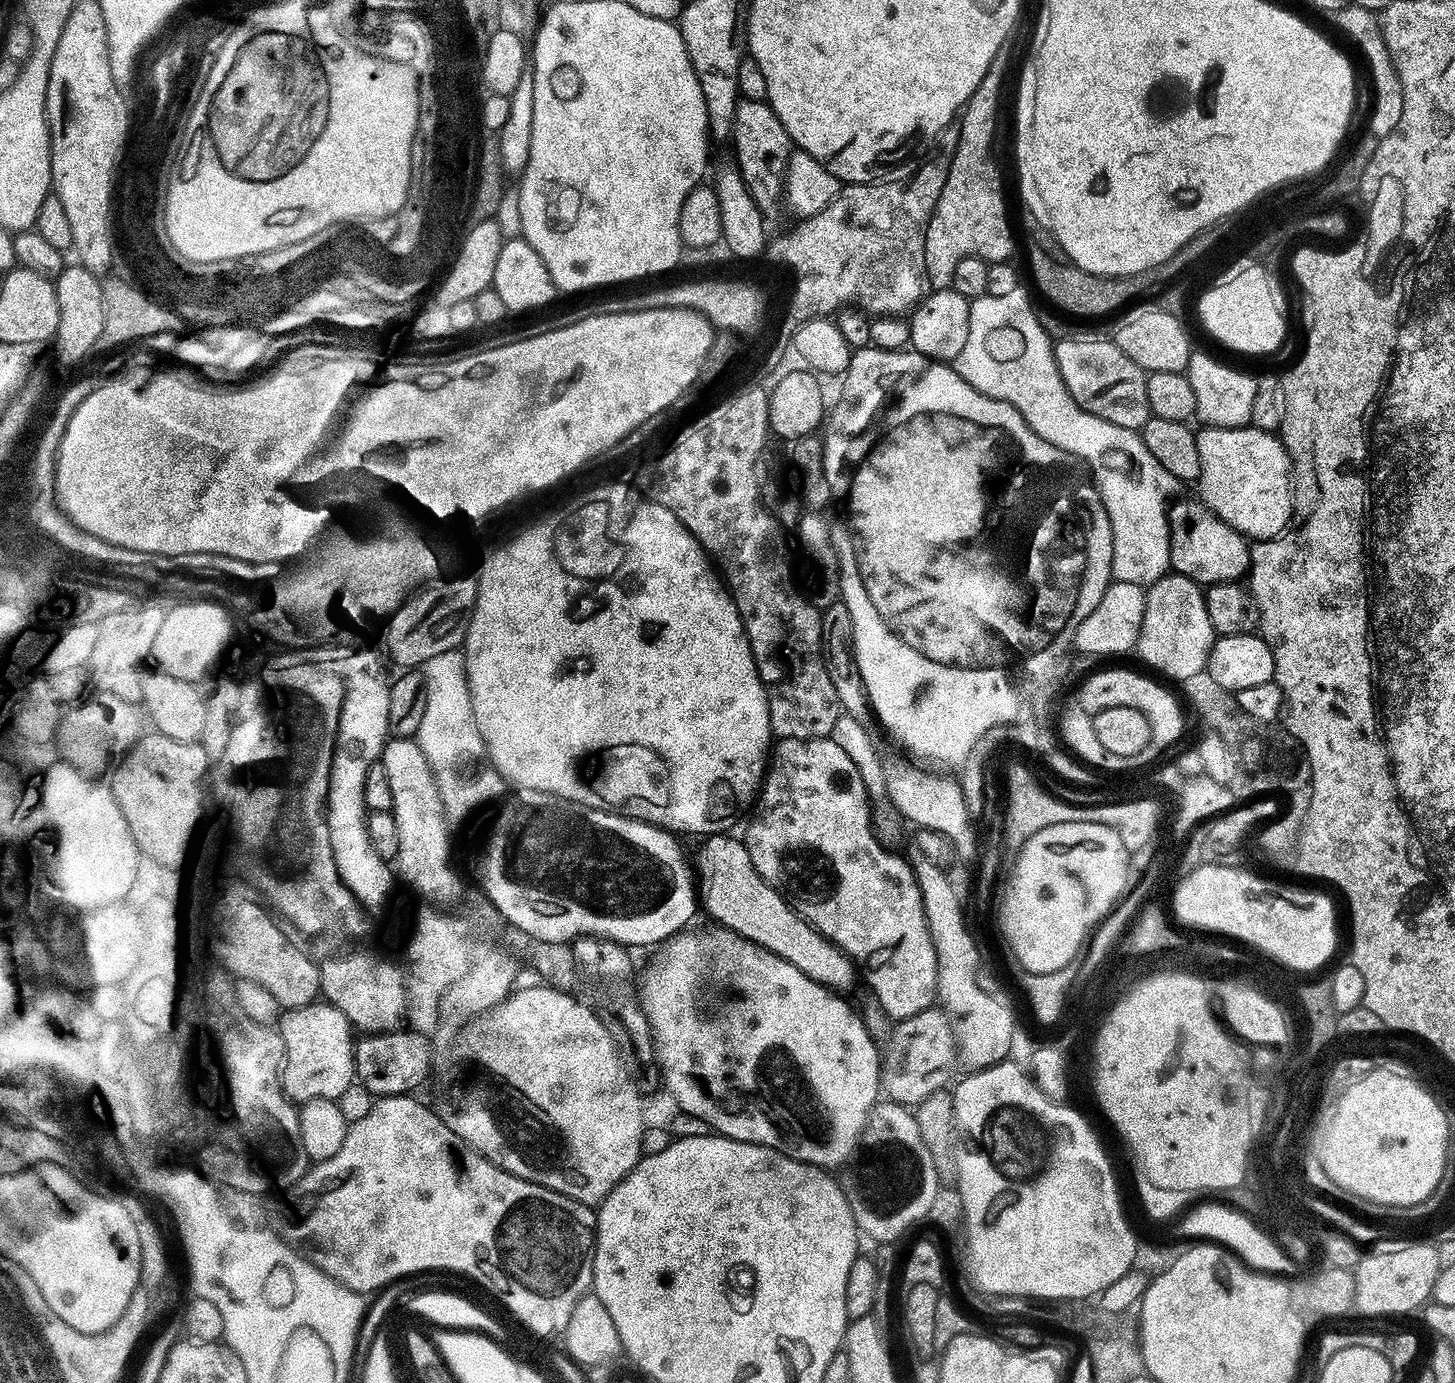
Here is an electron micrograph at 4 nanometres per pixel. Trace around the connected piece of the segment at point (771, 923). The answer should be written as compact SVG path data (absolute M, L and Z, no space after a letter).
M717 834L707 837L701 844L704 845L696 852L694 870L698 877L698 896L703 911L705 908L719 927L737 932L742 938L790 962L790 966L798 966L806 978L837 994L858 980L858 969L850 957L813 928L789 901L756 873L743 839L736 837L735 840L732 834Z

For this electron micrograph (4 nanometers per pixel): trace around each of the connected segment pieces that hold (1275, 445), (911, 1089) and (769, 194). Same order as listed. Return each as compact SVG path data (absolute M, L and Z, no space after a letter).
M1211 426L1201 427L1196 432L1196 441L1198 442L1198 460L1200 462L1200 478L1198 487L1198 499L1201 504L1205 504L1209 510L1218 518L1222 518L1222 522L1226 522L1226 526L1232 526L1234 530L1247 536L1249 541L1259 542L1261 540L1275 540L1281 535L1280 532L1288 524L1288 519L1294 516L1294 484L1292 481L1292 457L1288 455L1288 451L1284 449L1284 441L1280 439L1275 432L1267 432L1261 428L1253 428L1245 426L1243 428L1213 428Z
M919 1012L899 1021L888 1033L882 1048L880 1087L889 1101L915 1106L945 1087L952 1076L952 1067L957 1064L956 1046L952 1043L952 1033L948 1031L943 1012Z
M760 100L741 101L733 111L731 121L732 142L736 152L735 167L740 172L744 185L754 198L756 205L766 216L778 210L778 200L782 198L783 178L787 171L788 156L792 143L785 128L774 115L769 105Z

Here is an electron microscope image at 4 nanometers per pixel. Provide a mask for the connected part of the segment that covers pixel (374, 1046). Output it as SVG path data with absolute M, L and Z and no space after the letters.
M401 1030L399 1032L382 1032L379 1034L368 1034L363 1037L357 1049L358 1076L372 1092L377 1092L377 1097L406 1096L415 1093L415 1088L420 1088L428 1080L432 1072L432 1054L434 1047L431 1039L421 1032L413 1030Z

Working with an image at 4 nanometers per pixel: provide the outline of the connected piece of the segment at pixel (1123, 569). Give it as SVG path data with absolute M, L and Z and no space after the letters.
M1017 290L1010 294L1002 294L1001 296L979 296L977 300L971 301L971 306L972 321L970 322L970 334L966 334L966 346L962 346L962 354L958 354L954 361L954 367L957 374L961 376L967 384L974 386L974 390L978 390L982 394L986 394L995 400L1001 400L1007 404L1012 404L1014 410L1018 410L1018 414L1022 414L1024 421L1026 421L1043 440L1050 442L1054 446L1058 446L1063 452L1069 452L1069 454L1076 457L1077 460L1087 465L1091 475L1094 477L1095 483L1099 487L1100 496L1104 499L1104 509L1108 512L1108 517L1112 523L1112 574L1116 580L1130 582L1131 584L1139 584L1141 586L1149 586L1158 582L1163 576L1167 576L1170 572L1170 565L1172 562L1172 559L1170 558L1168 513L1170 511L1170 505L1177 495L1177 493L1175 494L1176 488L1178 488L1178 481L1174 478L1174 474L1170 474L1170 470L1166 470L1166 466L1162 466L1162 462L1158 462L1158 458L1154 458L1154 454L1150 454L1150 450L1146 450L1146 442L1139 431L1123 428L1122 426L1114 426L1110 422L1106 422L1102 418L1098 418L1086 410L1082 410L1082 406L1078 406L1078 402L1074 402L1070 390L1066 390L1064 379L1056 365L1056 353L1054 351L1053 341L1041 326L1037 309L1032 309L1032 304L1028 301L1028 296L1023 290Z

